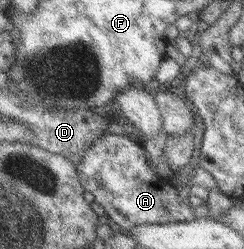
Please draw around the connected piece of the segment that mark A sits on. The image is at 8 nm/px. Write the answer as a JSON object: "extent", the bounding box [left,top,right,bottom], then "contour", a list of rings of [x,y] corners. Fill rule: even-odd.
{"extent":[74,134,194,231],"contour":[[[105,134],[80,156],[74,164],[79,184],[103,208],[107,218],[122,231],[140,224],[191,222],[194,219],[189,203],[180,203],[177,191],[167,179],[159,177],[149,167],[148,156],[140,141],[124,135]]]}

